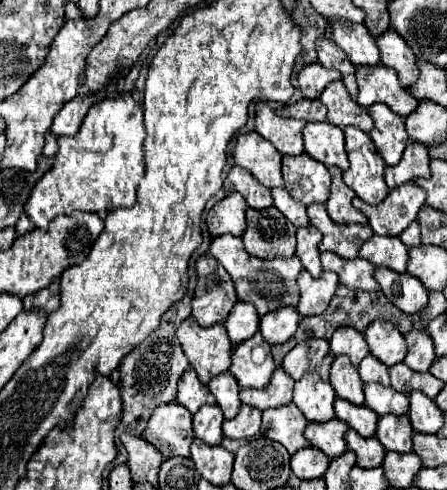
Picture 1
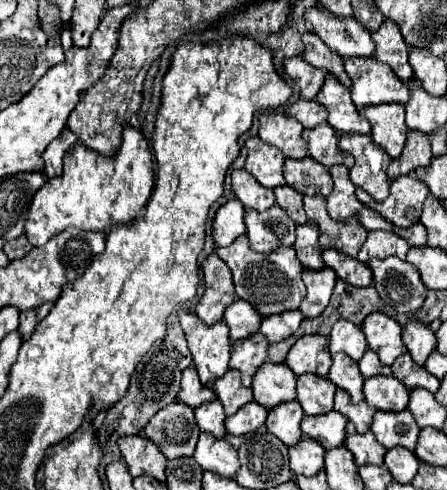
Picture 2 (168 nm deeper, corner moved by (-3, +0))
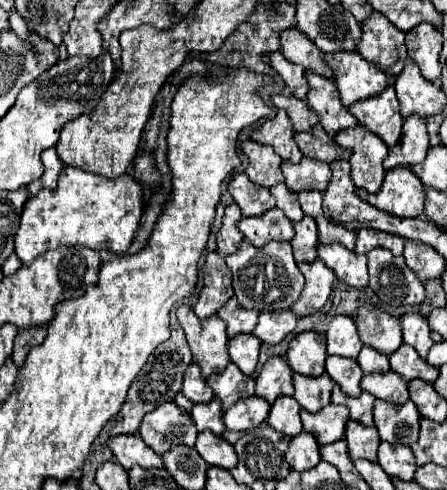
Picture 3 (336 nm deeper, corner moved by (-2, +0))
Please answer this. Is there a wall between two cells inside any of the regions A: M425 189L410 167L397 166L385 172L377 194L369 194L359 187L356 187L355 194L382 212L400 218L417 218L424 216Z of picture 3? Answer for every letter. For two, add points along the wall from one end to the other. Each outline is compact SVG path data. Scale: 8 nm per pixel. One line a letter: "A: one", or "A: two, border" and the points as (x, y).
A: one

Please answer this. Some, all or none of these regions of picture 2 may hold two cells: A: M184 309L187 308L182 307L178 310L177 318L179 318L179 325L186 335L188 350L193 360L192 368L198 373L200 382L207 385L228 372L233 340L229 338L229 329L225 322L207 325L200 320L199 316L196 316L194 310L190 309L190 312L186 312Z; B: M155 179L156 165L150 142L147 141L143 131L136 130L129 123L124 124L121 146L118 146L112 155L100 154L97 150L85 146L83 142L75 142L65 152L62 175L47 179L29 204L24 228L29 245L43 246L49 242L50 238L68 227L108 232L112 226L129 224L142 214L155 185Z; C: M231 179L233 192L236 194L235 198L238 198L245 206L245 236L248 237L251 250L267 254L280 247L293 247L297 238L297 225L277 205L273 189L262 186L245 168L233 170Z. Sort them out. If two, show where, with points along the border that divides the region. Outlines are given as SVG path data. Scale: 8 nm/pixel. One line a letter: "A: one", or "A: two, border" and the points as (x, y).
A: one
B: one
C: two, border (275, 203), (263, 211), (257, 211), (252, 208), (245, 209)

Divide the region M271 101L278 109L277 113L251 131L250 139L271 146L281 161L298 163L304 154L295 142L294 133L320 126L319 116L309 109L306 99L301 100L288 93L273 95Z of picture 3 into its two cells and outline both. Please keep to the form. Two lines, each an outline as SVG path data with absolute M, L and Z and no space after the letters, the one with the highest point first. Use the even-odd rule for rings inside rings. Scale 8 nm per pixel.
M277 94L271 98L272 103L277 109L287 111L289 120L293 123L293 131L306 132L315 126L320 126L319 116L312 112L307 106L306 99L301 100L290 94Z
M278 109L273 118L267 119L259 128L250 132L251 140L258 144L269 145L281 157L281 161L298 163L304 154L294 139L293 123L287 111Z

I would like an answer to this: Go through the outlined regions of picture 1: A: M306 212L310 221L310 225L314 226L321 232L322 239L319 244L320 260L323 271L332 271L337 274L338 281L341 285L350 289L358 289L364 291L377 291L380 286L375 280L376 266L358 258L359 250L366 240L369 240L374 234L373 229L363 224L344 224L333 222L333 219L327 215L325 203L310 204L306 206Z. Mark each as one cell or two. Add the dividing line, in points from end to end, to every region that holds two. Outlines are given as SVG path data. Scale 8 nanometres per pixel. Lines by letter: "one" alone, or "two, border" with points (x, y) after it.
A: two, border (320, 253), (323, 251), (333, 251), (340, 257), (347, 259), (357, 257)

